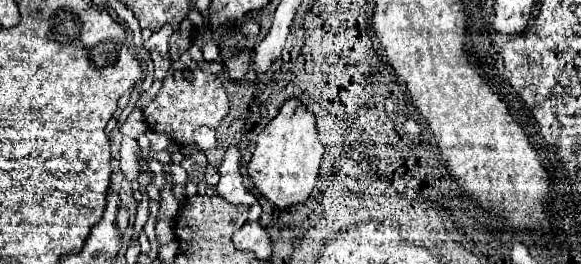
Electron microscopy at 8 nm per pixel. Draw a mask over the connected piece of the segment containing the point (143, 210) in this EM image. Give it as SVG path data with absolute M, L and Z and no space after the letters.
M143 192L142 200L137 207L137 214L133 225L134 234L132 236L132 243L137 242L140 232L143 230L149 218L149 199L148 194Z

